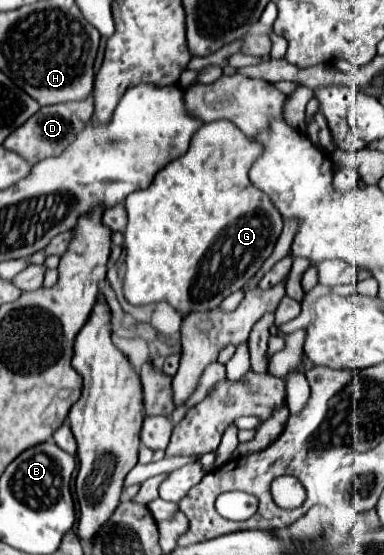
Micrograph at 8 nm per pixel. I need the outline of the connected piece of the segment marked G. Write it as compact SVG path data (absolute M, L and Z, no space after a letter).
M209 122L193 134L191 146L181 158L159 170L147 190L127 196L129 224L123 234L127 252L123 292L131 304L141 306L165 300L183 316L195 310L213 310L257 274L273 252L283 228L279 210L275 210L273 202L259 188L251 186L247 176L261 152L263 146L245 136L233 122Z

